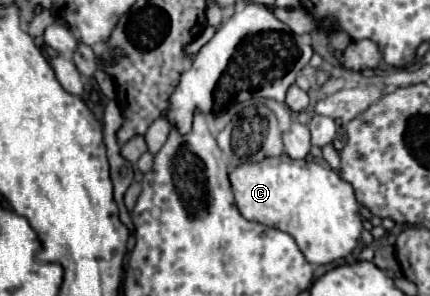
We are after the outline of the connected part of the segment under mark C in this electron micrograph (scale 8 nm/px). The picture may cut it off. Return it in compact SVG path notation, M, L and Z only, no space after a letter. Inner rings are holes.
M283 153L279 157L265 157L259 163L243 163L229 169L229 181L241 215L249 221L289 233L305 259L313 265L325 265L347 257L359 245L363 229L359 203L351 185L333 169L315 161L297 161Z

